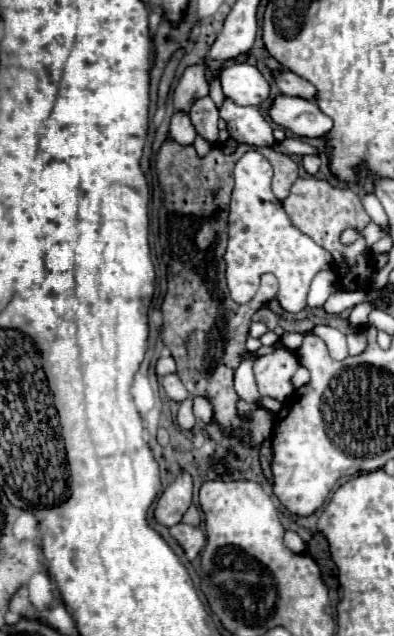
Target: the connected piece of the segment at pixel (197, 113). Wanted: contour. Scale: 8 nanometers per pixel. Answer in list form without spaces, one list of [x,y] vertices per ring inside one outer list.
[[[205,96],[201,100],[197,100],[197,104],[193,104],[193,108],[189,110],[189,116],[193,120],[195,130],[209,140],[211,144],[217,144],[217,122],[219,122],[219,108],[215,106],[215,102]]]

